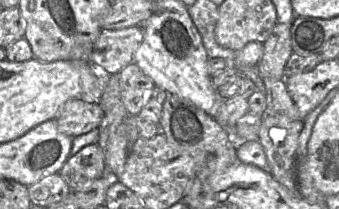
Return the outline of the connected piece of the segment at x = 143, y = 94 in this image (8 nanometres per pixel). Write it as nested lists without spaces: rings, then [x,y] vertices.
[[[133,61],[119,73],[122,102],[130,116],[137,116],[150,99],[154,82]]]

